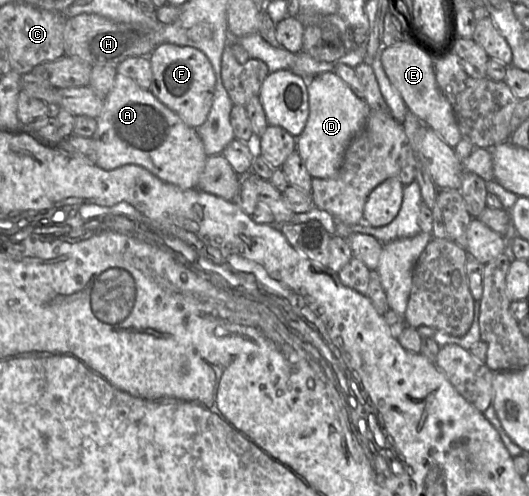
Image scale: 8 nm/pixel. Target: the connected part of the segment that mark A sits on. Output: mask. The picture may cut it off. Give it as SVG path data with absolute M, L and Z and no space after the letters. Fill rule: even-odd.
M117 71L115 81L110 92L105 96L104 103L100 114L96 117L96 129L92 136L96 146L96 165L104 170L114 170L124 166L135 166L140 167L156 178L172 184L181 189L196 189L199 182L200 175L204 169L207 155L204 151L204 146L201 138L199 137L196 129L187 125L175 112L170 110L161 101L159 101L148 89L141 88L135 81L130 77L123 75Z

